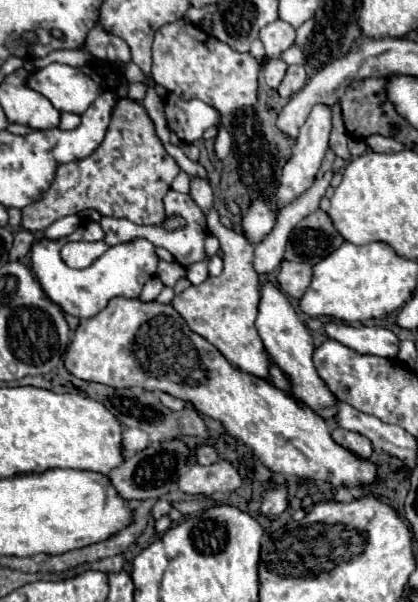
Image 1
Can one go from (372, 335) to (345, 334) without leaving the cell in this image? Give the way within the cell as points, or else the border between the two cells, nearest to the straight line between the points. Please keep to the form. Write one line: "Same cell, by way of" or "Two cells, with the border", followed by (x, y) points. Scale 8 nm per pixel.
Same cell, by way of (359, 333)

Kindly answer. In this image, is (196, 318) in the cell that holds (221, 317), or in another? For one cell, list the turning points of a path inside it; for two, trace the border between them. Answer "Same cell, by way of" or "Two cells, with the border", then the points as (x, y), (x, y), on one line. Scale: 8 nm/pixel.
Same cell, by way of (208, 312)

